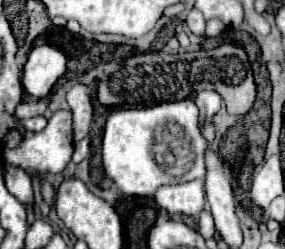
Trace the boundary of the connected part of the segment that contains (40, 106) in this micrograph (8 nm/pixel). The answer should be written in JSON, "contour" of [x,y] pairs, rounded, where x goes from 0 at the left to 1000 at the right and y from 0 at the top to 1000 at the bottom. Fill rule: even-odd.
{"contour":[[[91,398],[91,406],[70,406],[56,422],[56,470],[126,470],[126,462],[147,462],[168,430],[168,406],[126,406],[126,398]]]}

